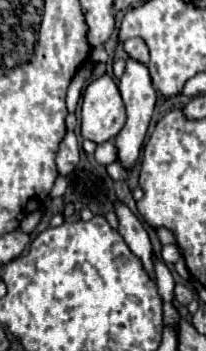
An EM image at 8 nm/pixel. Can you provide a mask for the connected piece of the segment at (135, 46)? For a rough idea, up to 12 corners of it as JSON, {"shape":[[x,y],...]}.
{"shape":[[129,38],[127,54],[143,64],[149,62],[149,48],[143,38]]}

